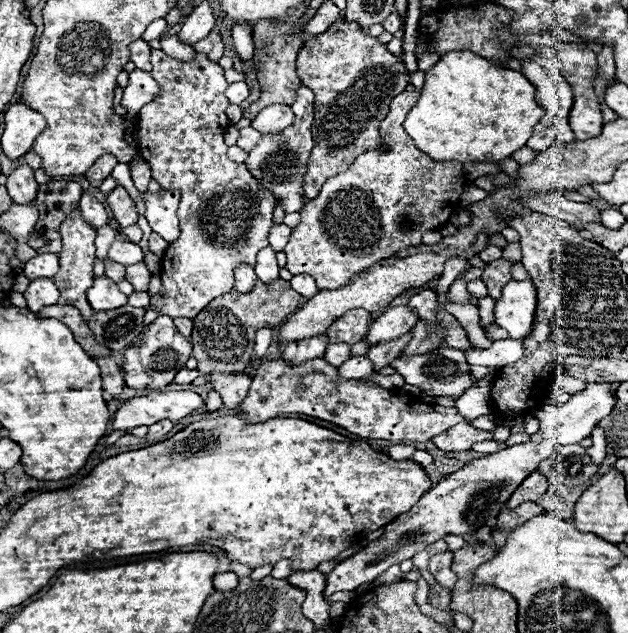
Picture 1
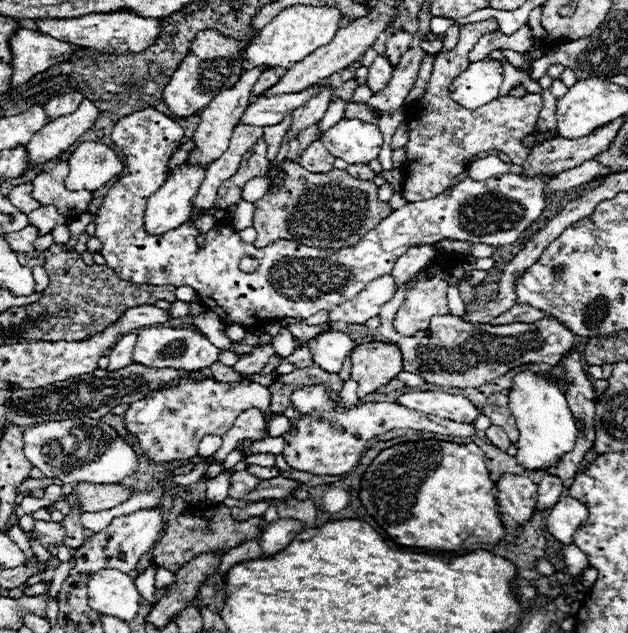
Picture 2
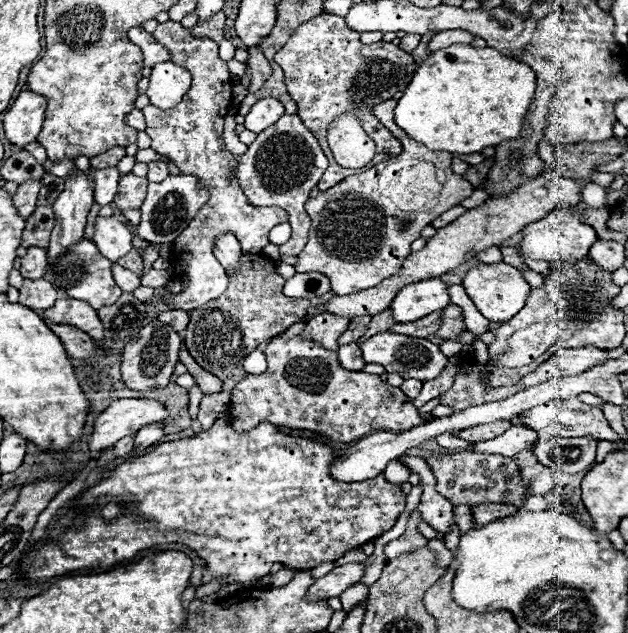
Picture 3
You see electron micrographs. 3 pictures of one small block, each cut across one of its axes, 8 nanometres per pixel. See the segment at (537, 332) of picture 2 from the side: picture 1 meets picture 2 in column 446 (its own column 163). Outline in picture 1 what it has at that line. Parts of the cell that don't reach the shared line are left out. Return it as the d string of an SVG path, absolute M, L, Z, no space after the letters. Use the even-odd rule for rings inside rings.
M156 318L148 326L148 330L144 332L142 340L136 346L126 348L124 362L122 362L124 382L126 382L128 388L136 388L136 390L164 388L184 368L186 360L190 358L190 352L192 352L192 346L190 346L188 338L180 336L180 332L176 330L172 318Z

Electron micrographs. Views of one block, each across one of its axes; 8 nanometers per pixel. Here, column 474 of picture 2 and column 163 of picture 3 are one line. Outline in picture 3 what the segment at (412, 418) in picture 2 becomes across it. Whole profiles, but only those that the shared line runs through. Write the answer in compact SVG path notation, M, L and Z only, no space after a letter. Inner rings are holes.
M144 426L144 428L140 428L138 434L136 434L136 440L134 440L134 452L136 454L144 454L148 448L152 448L154 444L158 444L162 436L164 436L162 428L156 428L156 426Z

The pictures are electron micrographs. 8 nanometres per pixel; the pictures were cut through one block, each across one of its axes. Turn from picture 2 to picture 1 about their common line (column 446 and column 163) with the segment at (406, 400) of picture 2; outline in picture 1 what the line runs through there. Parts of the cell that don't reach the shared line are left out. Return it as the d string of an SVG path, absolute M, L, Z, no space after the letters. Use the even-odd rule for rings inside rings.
M152 392L148 396L124 400L112 420L112 430L130 434L138 426L150 426L158 420L178 420L202 408L204 400L196 392Z

